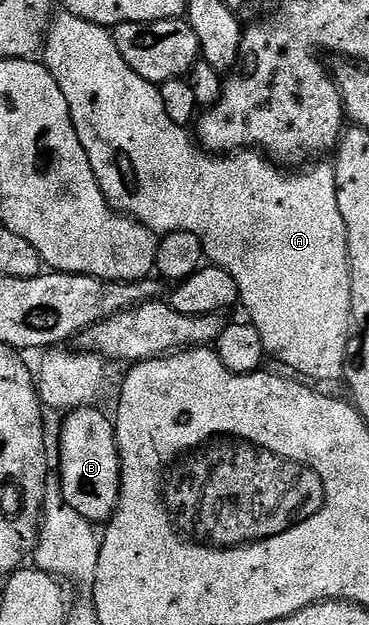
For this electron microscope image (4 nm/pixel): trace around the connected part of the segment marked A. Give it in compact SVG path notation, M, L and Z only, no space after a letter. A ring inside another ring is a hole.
M68 16L67 19L64 19L65 21L59 20L55 21L54 32L60 36L52 34L45 39L42 49L42 63L50 70L54 82L58 82L58 90L62 90L62 94L66 94L66 106L70 106L70 118L74 122L78 142L82 142L82 150L86 150L86 158L90 158L90 170L94 170L94 178L98 178L98 186L108 200L108 205L115 212L120 212L123 216L128 216L130 219L138 221L142 226L146 226L151 232L194 234L194 238L198 238L198 242L202 242L205 257L215 267L226 270L226 274L230 274L230 278L234 278L240 291L239 303L244 304L244 312L248 315L245 317L254 326L254 330L258 330L265 353L271 359L273 356L278 363L285 364L289 368L287 371L297 377L307 378L309 381L336 379L339 381L344 374L348 338L352 335L352 271L348 261L346 222L342 222L342 210L338 210L335 167L331 163L316 162L303 170L284 171L273 164L267 156L256 150L241 150L228 155L205 152L185 125L175 124L166 115L166 106L162 106L162 94L159 87L151 84L146 78L142 78L142 74L134 74L134 70L130 70L130 66L126 66L126 58L122 58L122 54L118 54L118 46L114 42L112 32L105 25L95 24L77 16Z

